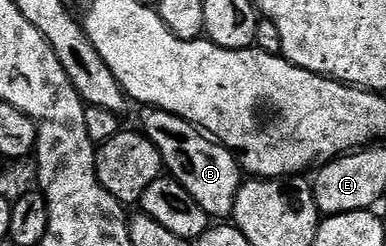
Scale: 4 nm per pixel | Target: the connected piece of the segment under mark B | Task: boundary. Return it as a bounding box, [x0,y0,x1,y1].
[140,107,243,219]

